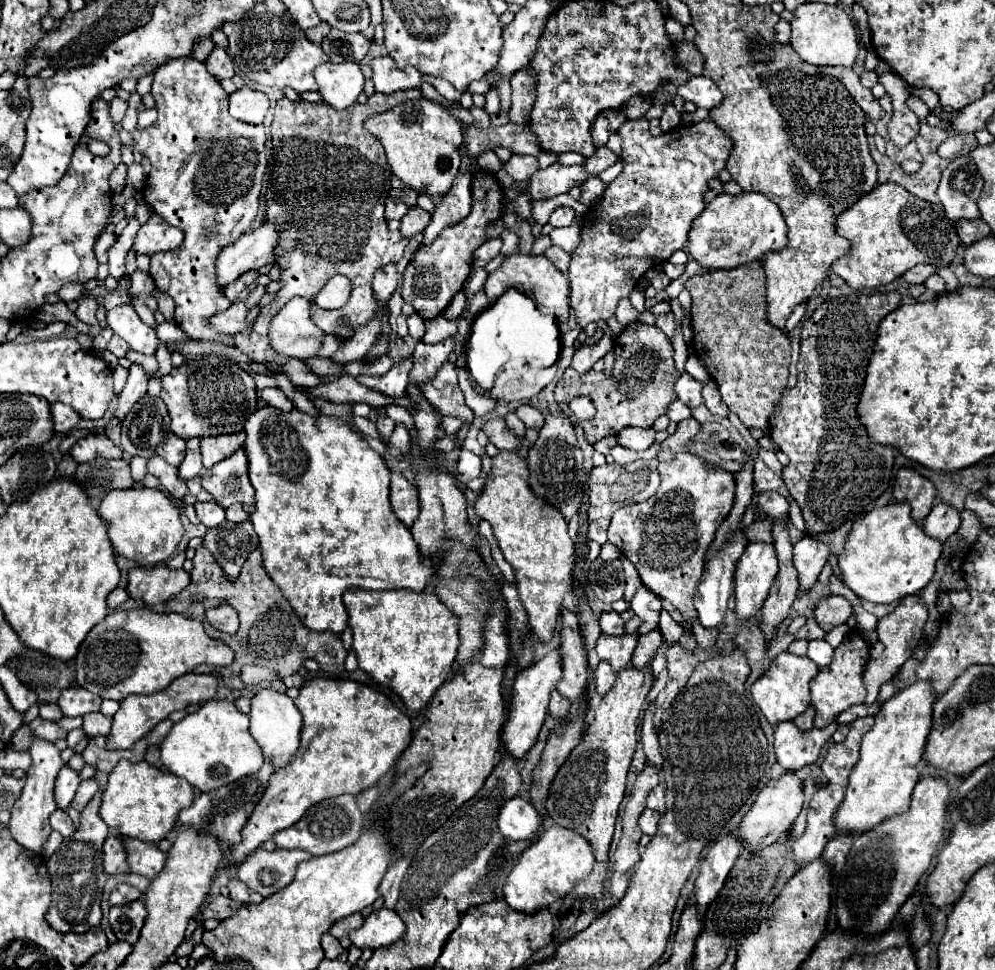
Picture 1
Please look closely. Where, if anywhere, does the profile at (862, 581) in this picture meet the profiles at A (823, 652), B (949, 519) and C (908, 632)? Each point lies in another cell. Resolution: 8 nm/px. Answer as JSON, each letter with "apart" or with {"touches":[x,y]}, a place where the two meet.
{"A":"apart","B":{"touches":[930,537]},"C":{"touches":[905,597]}}

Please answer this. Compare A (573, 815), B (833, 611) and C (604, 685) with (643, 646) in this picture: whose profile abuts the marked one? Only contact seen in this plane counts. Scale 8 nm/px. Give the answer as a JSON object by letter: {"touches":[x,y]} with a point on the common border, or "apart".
{"A":{"touches":[638,667]},"B":"apart","C":"apart"}

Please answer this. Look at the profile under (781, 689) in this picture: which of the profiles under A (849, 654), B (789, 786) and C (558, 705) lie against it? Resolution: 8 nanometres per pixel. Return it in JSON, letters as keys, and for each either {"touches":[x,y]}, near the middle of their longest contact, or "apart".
{"A":{"touches":[809,687]},"B":"apart","C":"apart"}

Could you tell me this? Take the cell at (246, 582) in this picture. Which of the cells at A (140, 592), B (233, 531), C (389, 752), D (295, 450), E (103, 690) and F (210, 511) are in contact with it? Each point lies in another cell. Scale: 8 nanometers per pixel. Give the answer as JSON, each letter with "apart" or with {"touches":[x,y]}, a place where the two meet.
{"A":{"touches":[180,590]},"B":{"touches":[222,568]},"C":{"touches":[335,677]},"D":{"touches":[288,602]},"E":{"touches":[207,636]},"F":"apart"}

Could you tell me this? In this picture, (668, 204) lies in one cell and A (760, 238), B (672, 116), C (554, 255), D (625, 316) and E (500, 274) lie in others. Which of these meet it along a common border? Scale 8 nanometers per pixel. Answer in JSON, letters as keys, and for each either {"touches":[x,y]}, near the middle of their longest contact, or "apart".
{"A":{"touches":[692,220]},"B":{"touches":[673,128]},"C":{"touches":[569,263]},"D":{"touches":[617,305]},"E":{"touches":[569,291]}}

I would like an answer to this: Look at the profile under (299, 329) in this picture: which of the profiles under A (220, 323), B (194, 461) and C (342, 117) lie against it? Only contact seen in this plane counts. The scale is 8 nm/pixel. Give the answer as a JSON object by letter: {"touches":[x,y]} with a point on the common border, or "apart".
{"A":"apart","B":"apart","C":{"touches":[281,308]}}

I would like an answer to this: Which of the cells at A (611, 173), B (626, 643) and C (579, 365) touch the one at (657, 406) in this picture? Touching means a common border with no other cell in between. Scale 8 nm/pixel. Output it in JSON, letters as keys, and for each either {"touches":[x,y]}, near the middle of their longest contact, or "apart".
{"A":"apart","B":"apart","C":{"touches":[575,370]}}

